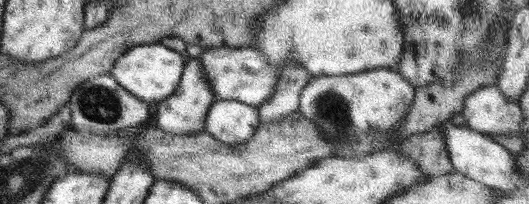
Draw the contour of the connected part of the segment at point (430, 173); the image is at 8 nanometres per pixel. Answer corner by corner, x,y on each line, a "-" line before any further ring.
439,125
425,133
407,137
399,143
399,147
403,156
407,156
419,164
419,170
428,179
448,174
454,170

